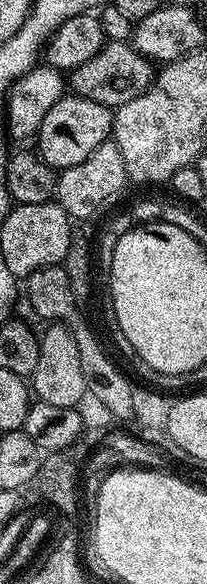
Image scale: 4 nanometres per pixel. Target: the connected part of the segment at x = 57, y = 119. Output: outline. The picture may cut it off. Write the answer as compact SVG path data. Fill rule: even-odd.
M66 95L47 111L43 123L35 138L36 152L55 171L75 167L75 163L83 163L99 143L110 140L113 132L114 110L103 103L95 103L91 99L83 99L76 95Z

